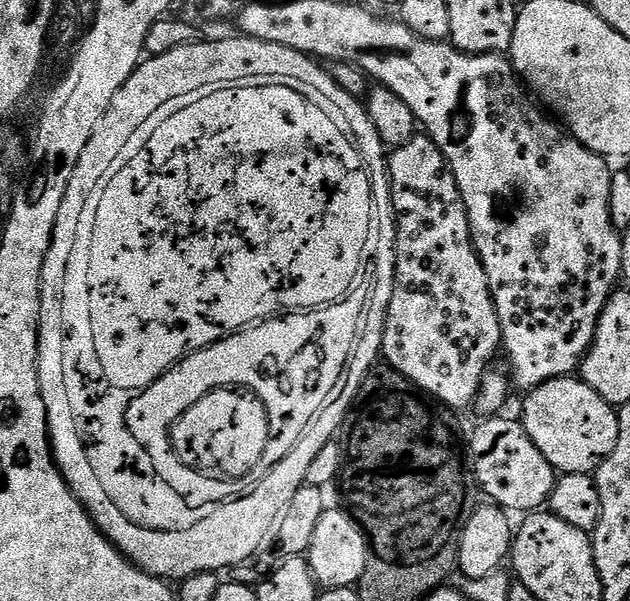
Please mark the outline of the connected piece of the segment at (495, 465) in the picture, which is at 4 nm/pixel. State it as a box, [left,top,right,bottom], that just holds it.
[470,415,558,515]

